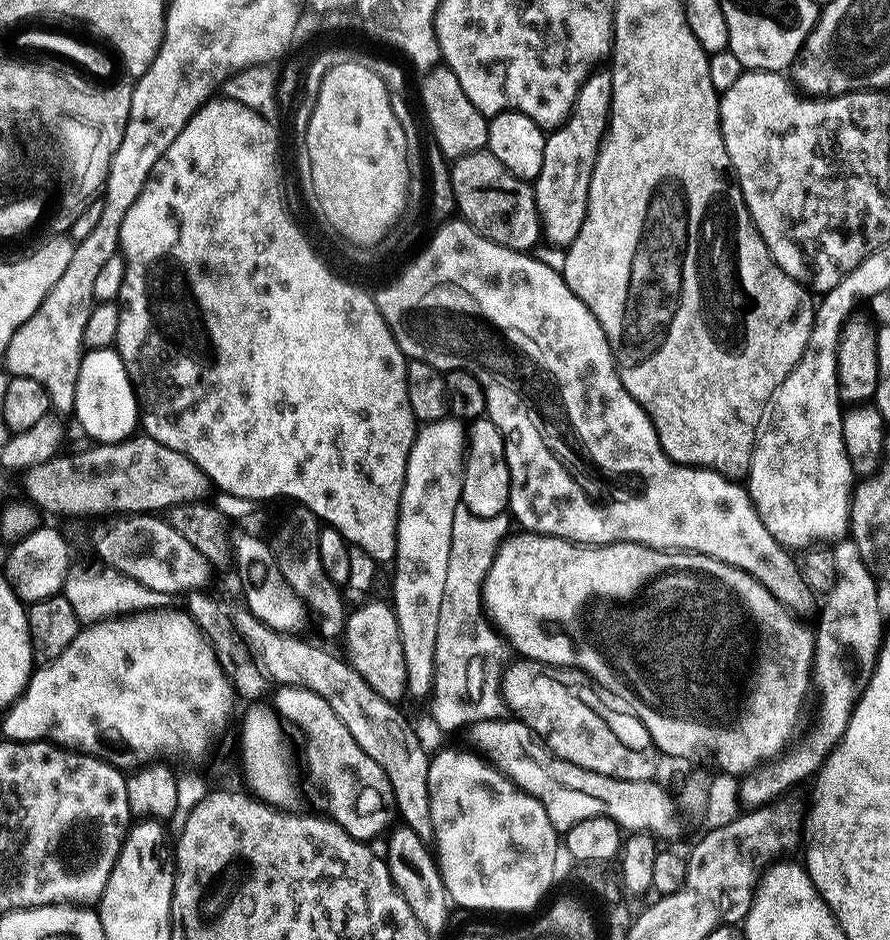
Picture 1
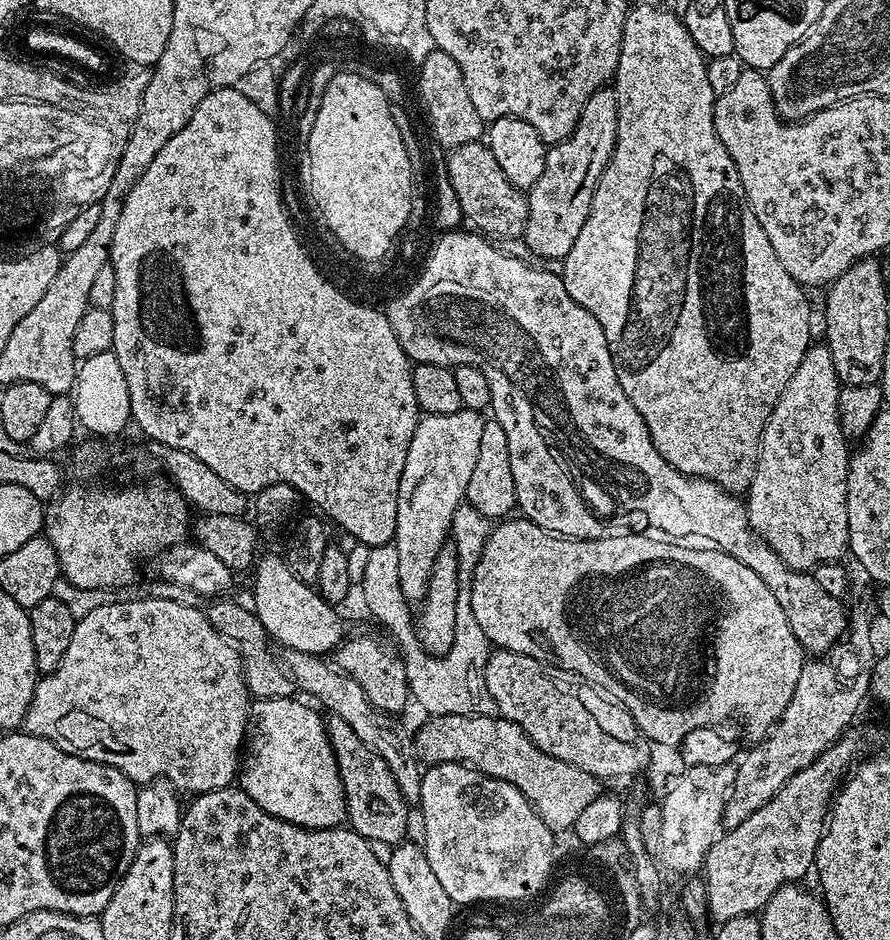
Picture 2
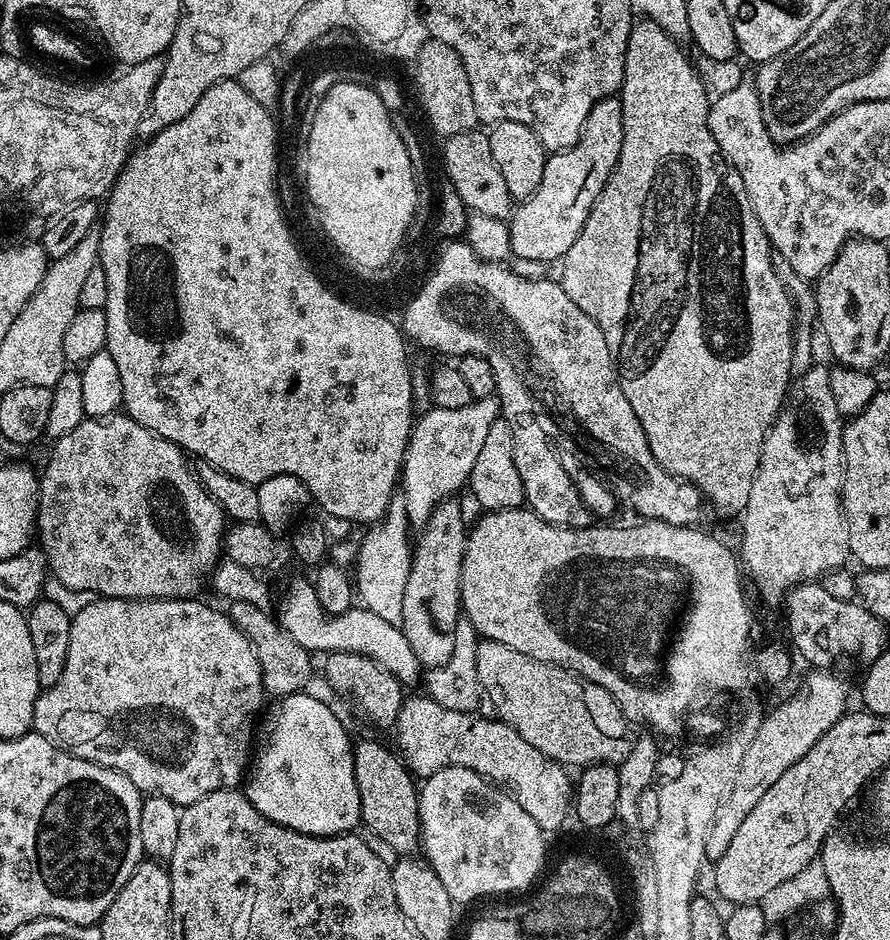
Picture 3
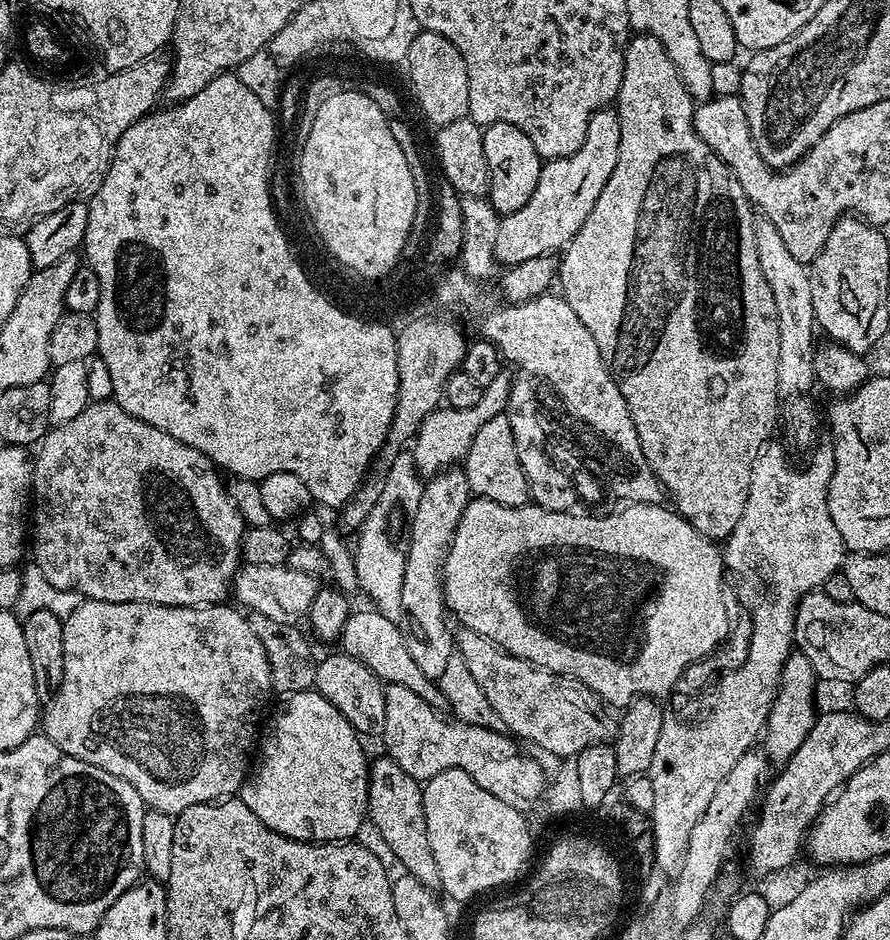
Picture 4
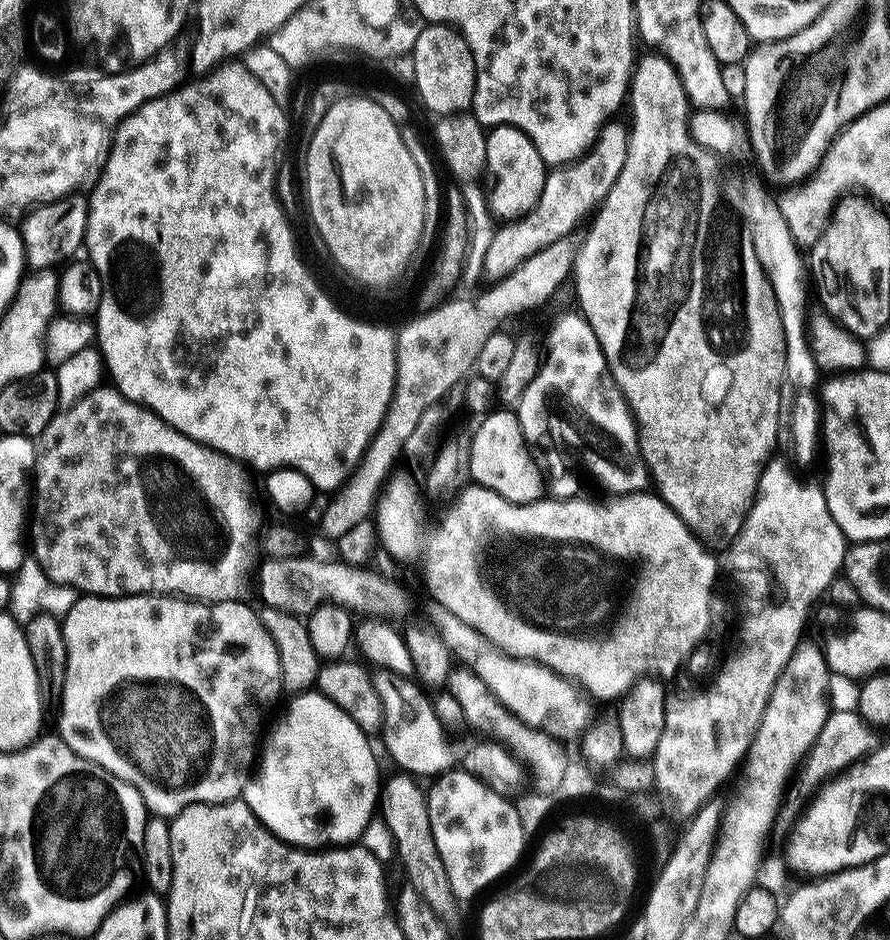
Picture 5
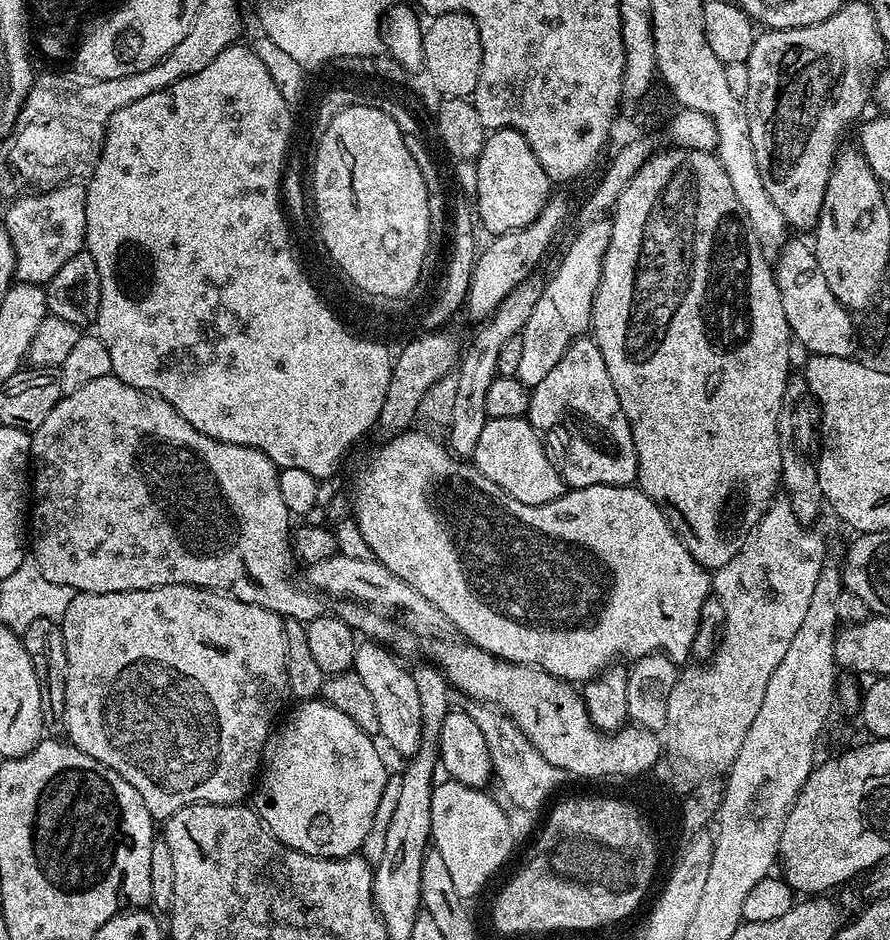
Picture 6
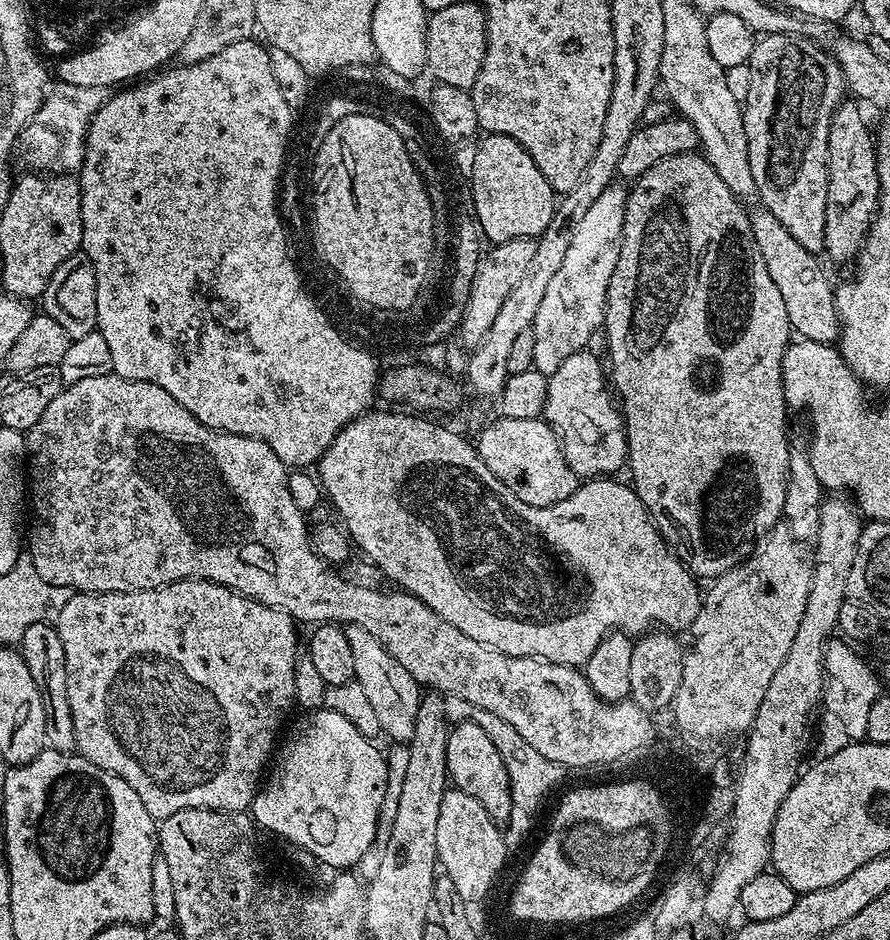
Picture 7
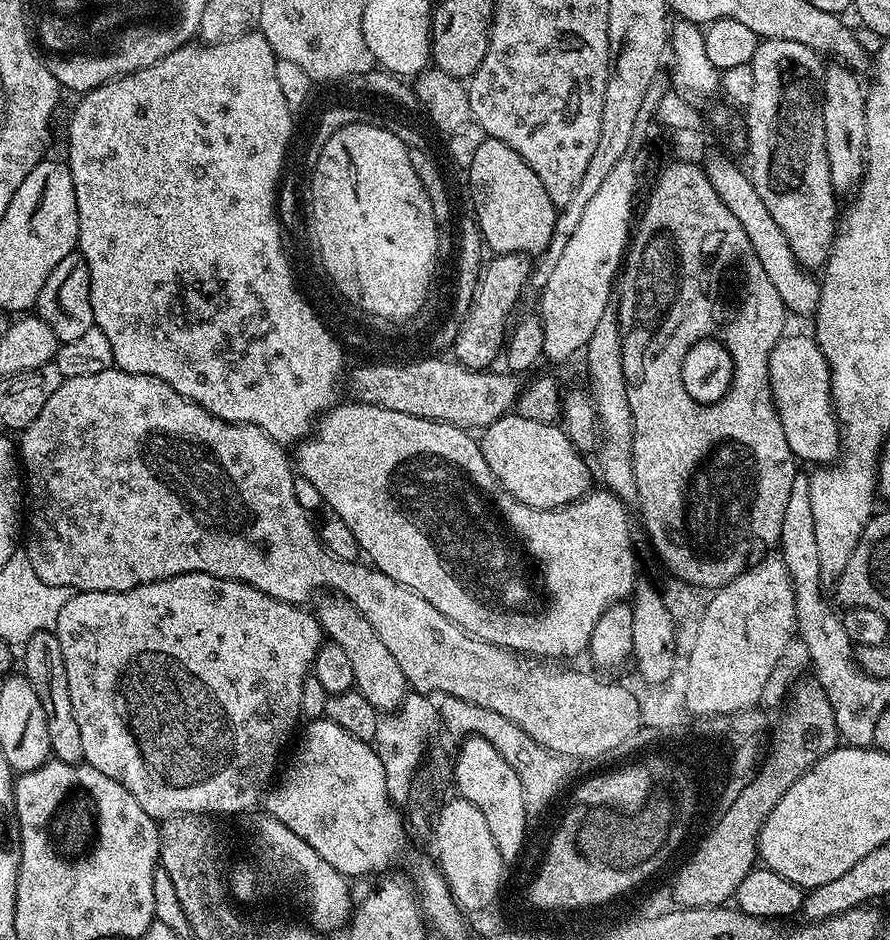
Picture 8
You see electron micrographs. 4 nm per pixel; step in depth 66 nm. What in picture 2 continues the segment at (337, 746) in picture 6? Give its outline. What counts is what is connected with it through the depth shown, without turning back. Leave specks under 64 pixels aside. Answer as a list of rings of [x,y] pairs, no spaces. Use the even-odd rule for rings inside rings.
[[[279,696],[278,698],[256,698],[251,701],[250,711],[248,714],[248,730],[246,733],[246,743],[242,749],[242,767],[238,772],[238,784],[244,792],[262,806],[271,816],[282,818],[291,824],[297,824],[303,828],[338,828],[345,823],[348,815],[348,808],[344,801],[344,787],[338,782],[338,771],[336,766],[336,755],[330,750],[329,729],[320,728],[320,716],[312,712],[311,703],[303,704],[302,701],[296,700],[292,696]]]

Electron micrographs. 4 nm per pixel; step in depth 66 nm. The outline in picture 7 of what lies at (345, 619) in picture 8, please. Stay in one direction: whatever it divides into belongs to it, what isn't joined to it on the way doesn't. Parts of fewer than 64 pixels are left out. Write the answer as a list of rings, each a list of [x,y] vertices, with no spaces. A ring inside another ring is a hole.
[[[349,624],[344,628],[346,642],[350,642],[350,650],[354,657],[354,674],[356,681],[362,686],[368,701],[372,705],[378,717],[378,726],[381,733],[389,736],[392,742],[407,742],[414,734],[414,722],[416,721],[416,705],[418,703],[418,685],[416,679],[405,670],[374,638],[374,634],[366,634],[362,626]]]

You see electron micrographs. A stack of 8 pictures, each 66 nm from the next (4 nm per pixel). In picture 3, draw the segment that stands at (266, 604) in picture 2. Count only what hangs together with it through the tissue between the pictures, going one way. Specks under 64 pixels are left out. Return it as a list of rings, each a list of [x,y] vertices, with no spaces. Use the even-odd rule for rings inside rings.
[[[292,580],[284,597],[280,600],[278,619],[286,634],[298,642],[310,654],[327,654],[330,652],[357,652],[382,666],[402,686],[421,683],[422,665],[410,650],[410,642],[406,642],[406,634],[398,625],[391,625],[383,618],[363,606],[347,608],[342,614],[330,616],[322,610],[322,602],[318,602],[315,583],[308,580]],[[420,672],[420,676],[419,676]]]

